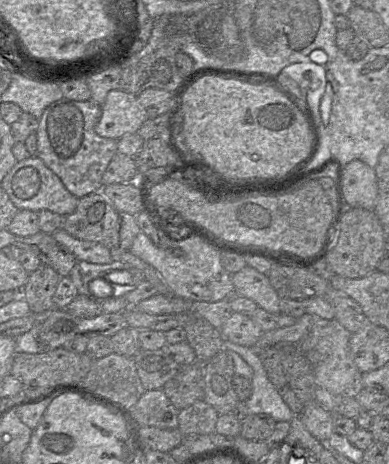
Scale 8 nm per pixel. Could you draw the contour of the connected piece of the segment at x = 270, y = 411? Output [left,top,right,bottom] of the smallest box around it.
[224,339,296,422]

